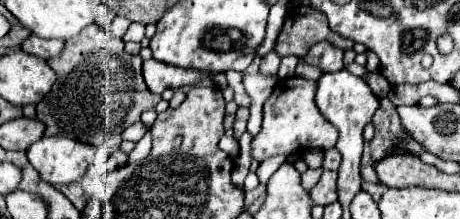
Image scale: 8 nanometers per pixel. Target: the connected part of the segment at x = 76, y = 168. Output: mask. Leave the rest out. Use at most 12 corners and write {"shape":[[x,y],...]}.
{"shape":[[42,137],[28,161],[50,185],[78,181],[96,149]]}

